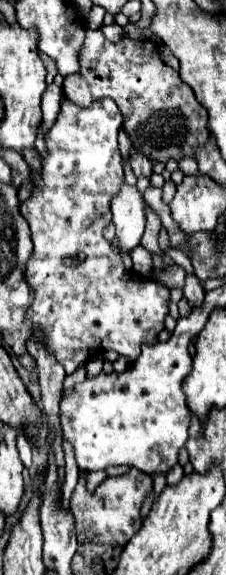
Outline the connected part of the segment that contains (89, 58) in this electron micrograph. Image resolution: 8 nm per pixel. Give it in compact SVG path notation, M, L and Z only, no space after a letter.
M86 30L86 40L80 50L80 72L66 76L62 90L64 90L64 96L76 102L78 106L90 106L90 102L98 98L106 98L106 96L112 98L124 116L124 130L128 132L132 146L148 154L152 162L156 160L166 162L168 158L178 160L182 156L194 156L196 146L202 146L210 136L208 126L206 126L208 112L196 100L196 96L192 94L192 88L182 82L180 74L162 62L156 44L152 44L150 40L122 38L118 44L112 44L104 38L102 32Z

